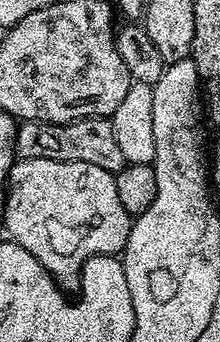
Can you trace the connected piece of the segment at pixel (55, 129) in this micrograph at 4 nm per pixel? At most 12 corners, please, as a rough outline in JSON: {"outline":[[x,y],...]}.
{"outline":[[25,119],[16,129],[21,160],[126,163],[111,119],[69,124]]}

